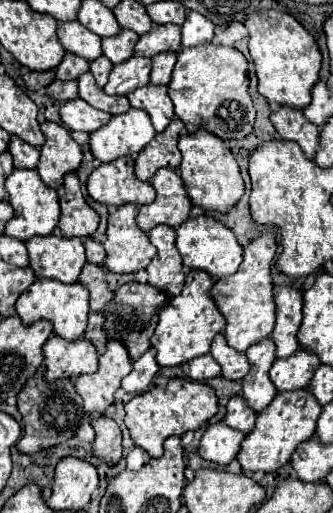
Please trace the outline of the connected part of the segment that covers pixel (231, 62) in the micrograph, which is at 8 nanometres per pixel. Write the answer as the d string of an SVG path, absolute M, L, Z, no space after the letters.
M206 43L202 47L182 49L172 71L172 81L168 83L168 95L174 103L174 113L184 121L188 133L194 133L198 127L206 127L220 139L240 139L252 131L256 111L248 95L248 61L236 47Z

